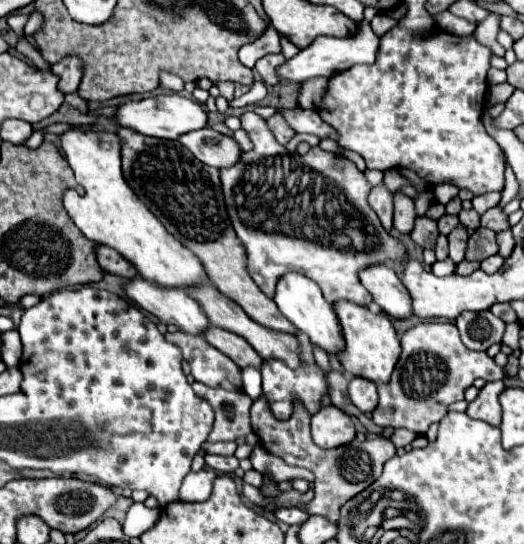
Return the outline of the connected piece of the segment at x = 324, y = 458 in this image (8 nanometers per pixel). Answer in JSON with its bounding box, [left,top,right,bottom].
[252,398,396,522]

